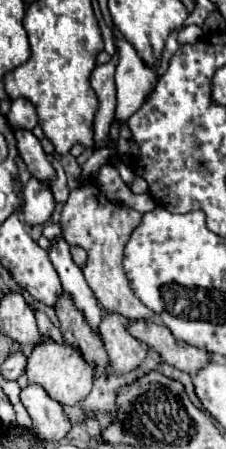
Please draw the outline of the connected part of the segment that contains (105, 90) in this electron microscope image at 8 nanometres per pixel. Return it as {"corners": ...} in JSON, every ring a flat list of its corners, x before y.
{"corners":[[112,57,108,63,98,65,92,71,90,83,92,89,96,91,100,99,100,109,94,121,94,139,96,139,96,149,106,143,110,121,114,119,114,109,116,109,116,83,114,83,114,73,116,73,116,57]]}

